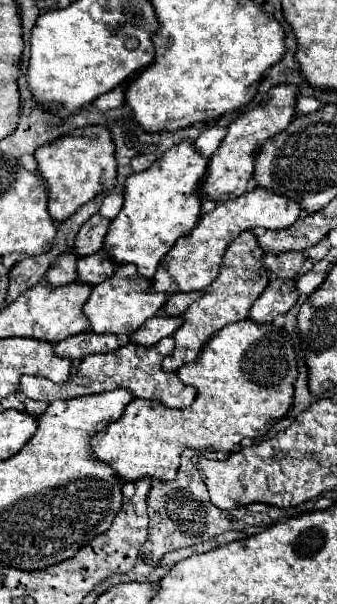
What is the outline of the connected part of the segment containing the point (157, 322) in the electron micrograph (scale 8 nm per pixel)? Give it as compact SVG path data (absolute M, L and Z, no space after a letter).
M156 315L156 317L148 319L148 323L144 323L144 327L140 327L140 331L136 331L136 335L132 335L130 343L152 347L160 339L170 337L180 325L182 325L180 317L162 317L162 315Z

